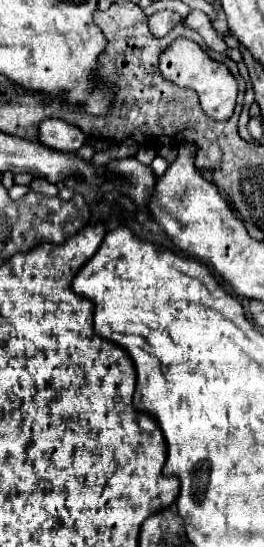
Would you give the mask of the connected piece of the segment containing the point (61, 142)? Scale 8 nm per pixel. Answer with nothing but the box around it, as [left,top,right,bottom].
[38,119,86,153]

